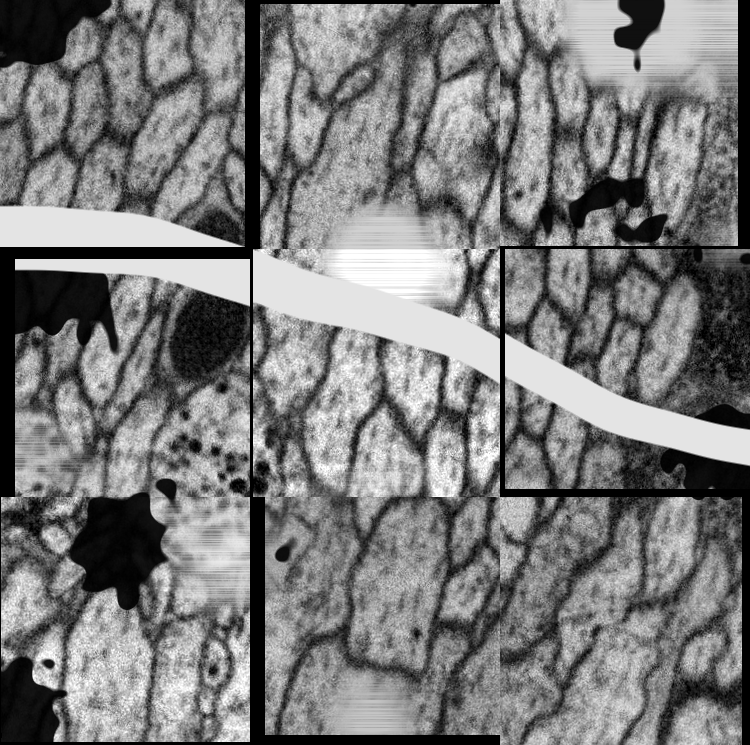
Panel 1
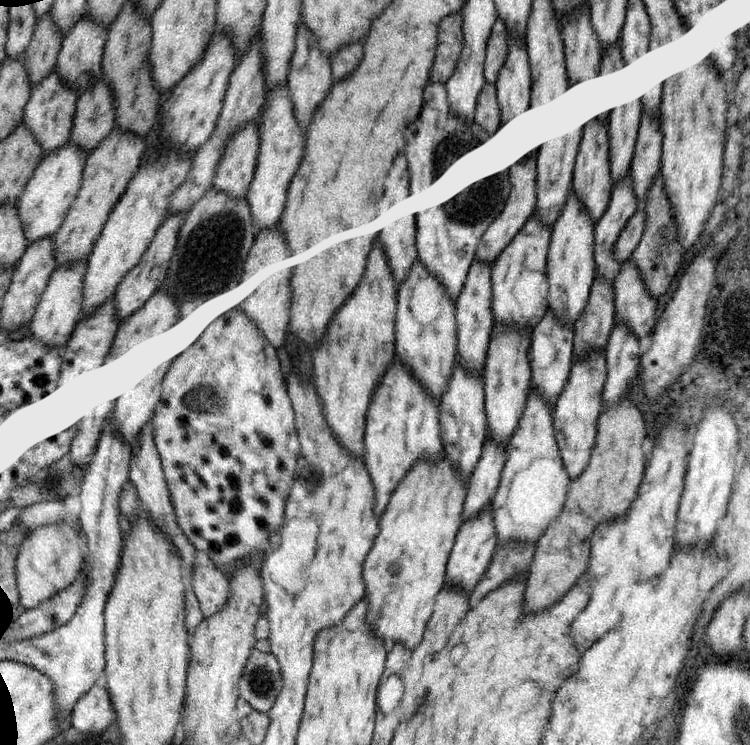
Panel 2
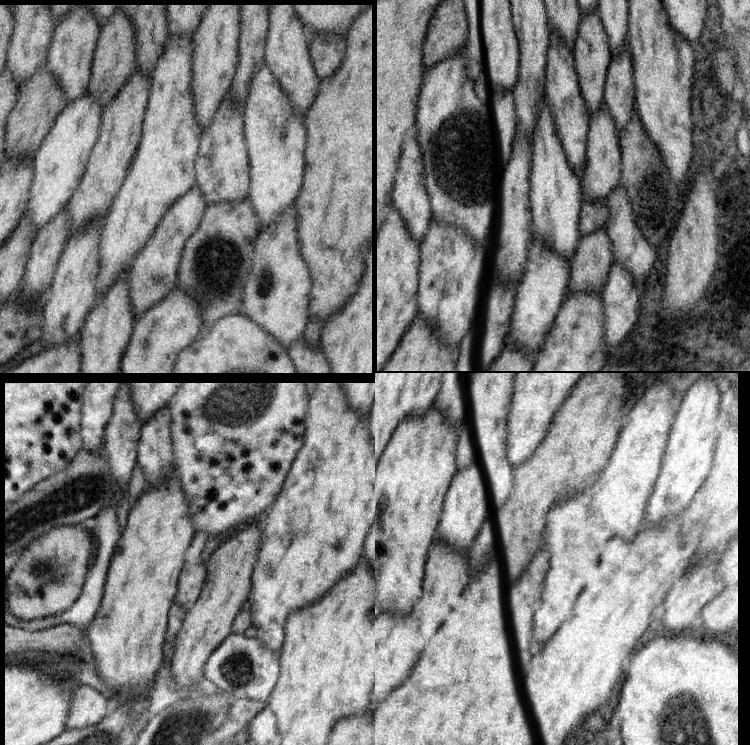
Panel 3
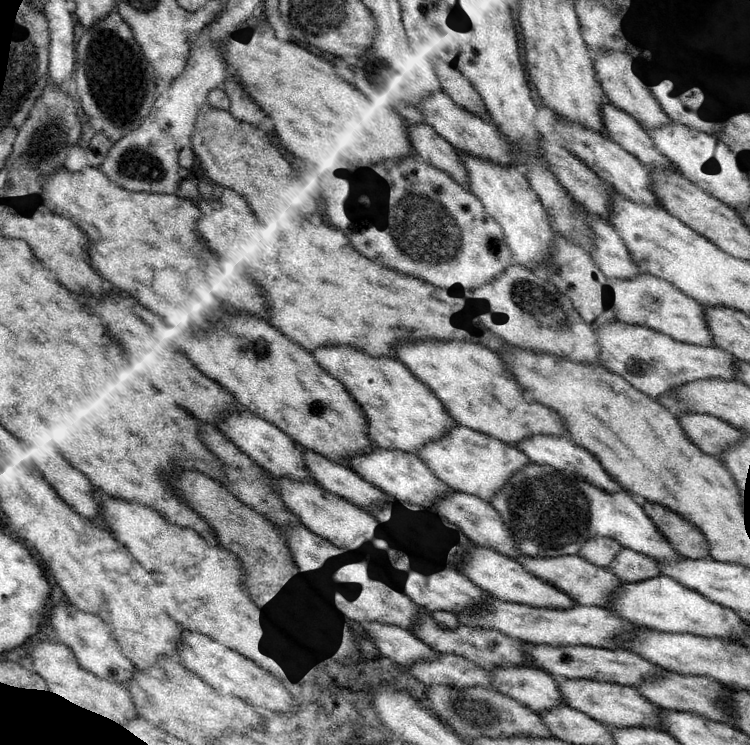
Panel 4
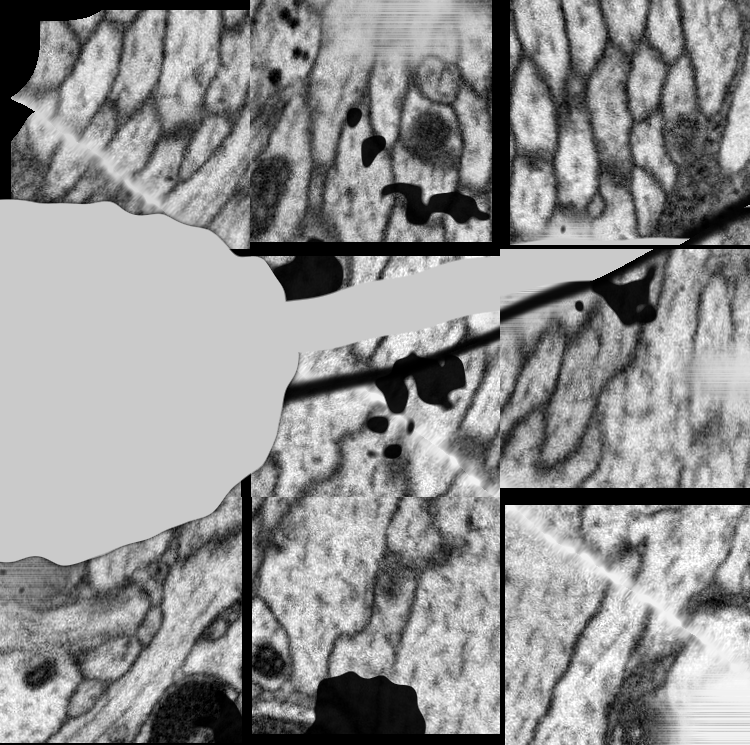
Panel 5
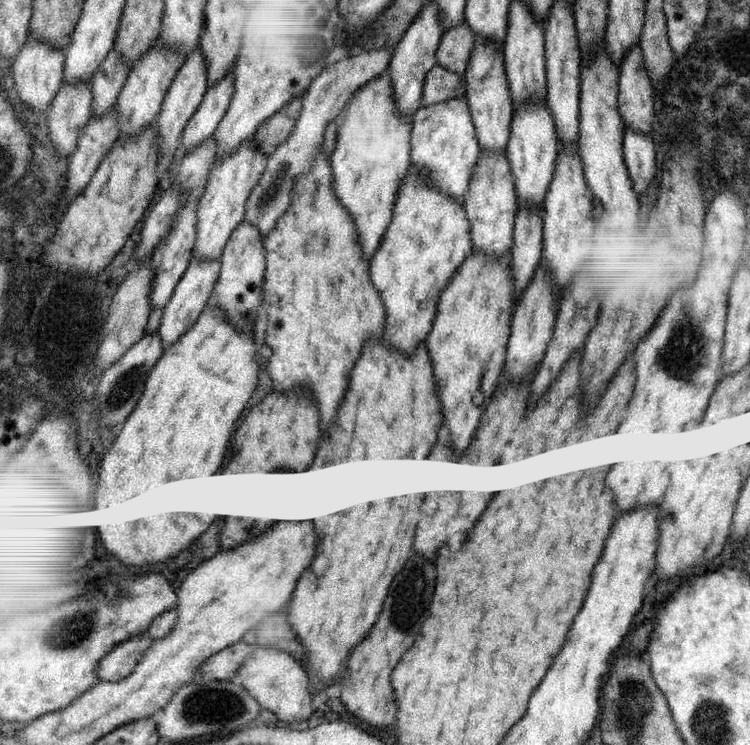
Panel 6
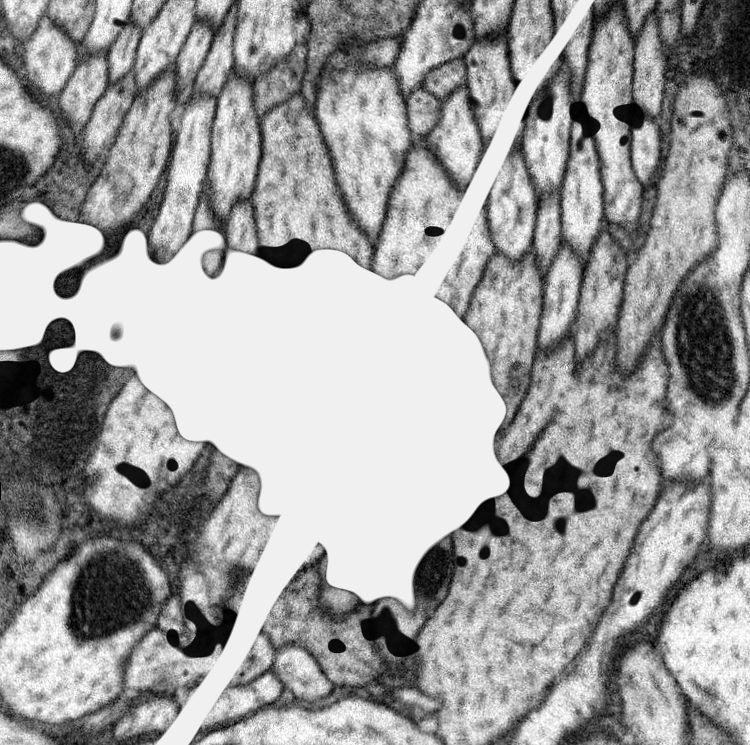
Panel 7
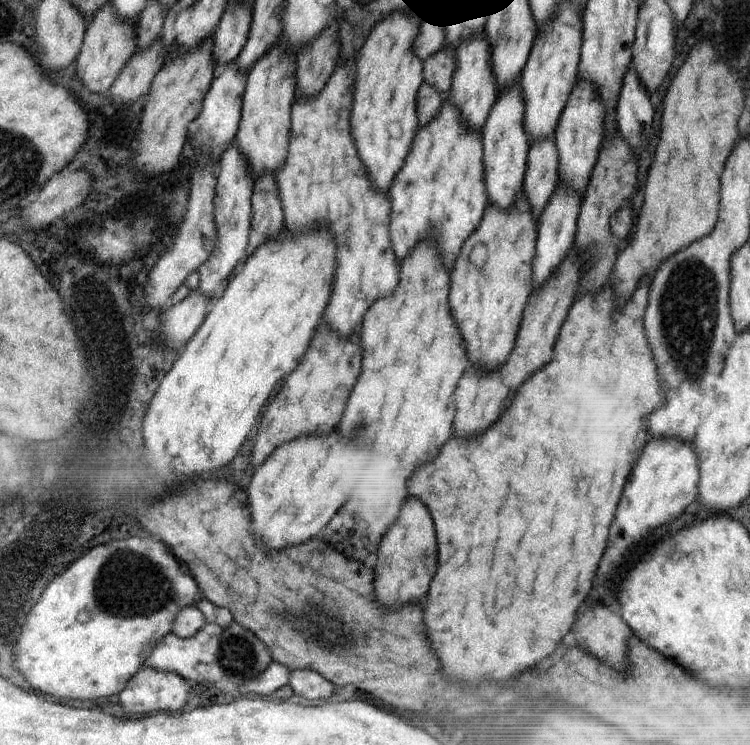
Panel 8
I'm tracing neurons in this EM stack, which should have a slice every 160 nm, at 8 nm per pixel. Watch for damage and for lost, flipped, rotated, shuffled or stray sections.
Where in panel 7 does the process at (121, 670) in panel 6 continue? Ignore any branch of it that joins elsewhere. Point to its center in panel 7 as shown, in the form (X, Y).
(159, 661)

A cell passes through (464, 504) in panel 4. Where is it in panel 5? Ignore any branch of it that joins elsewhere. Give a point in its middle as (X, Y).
(471, 108)

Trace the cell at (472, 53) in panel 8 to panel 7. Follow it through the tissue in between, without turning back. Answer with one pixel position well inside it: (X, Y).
(457, 145)

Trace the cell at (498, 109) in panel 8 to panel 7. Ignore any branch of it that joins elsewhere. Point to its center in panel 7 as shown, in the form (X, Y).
(513, 205)

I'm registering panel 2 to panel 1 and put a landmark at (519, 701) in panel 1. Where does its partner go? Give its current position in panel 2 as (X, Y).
(527, 689)

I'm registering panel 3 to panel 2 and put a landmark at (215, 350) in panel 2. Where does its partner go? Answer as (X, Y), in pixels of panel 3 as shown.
(220, 362)

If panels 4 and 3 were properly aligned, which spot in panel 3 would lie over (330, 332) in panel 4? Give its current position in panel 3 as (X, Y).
(372, 443)

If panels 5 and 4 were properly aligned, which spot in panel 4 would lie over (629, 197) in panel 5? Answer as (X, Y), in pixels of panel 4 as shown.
(446, 648)

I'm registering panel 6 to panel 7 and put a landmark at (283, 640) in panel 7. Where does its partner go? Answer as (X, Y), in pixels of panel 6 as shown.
(275, 654)

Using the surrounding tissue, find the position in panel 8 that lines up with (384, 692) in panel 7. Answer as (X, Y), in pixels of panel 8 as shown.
(376, 697)

